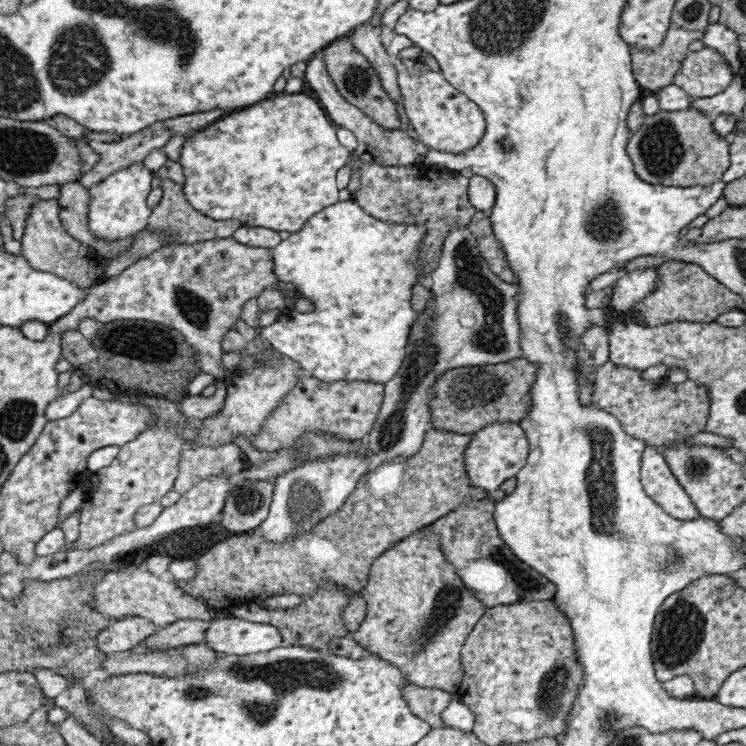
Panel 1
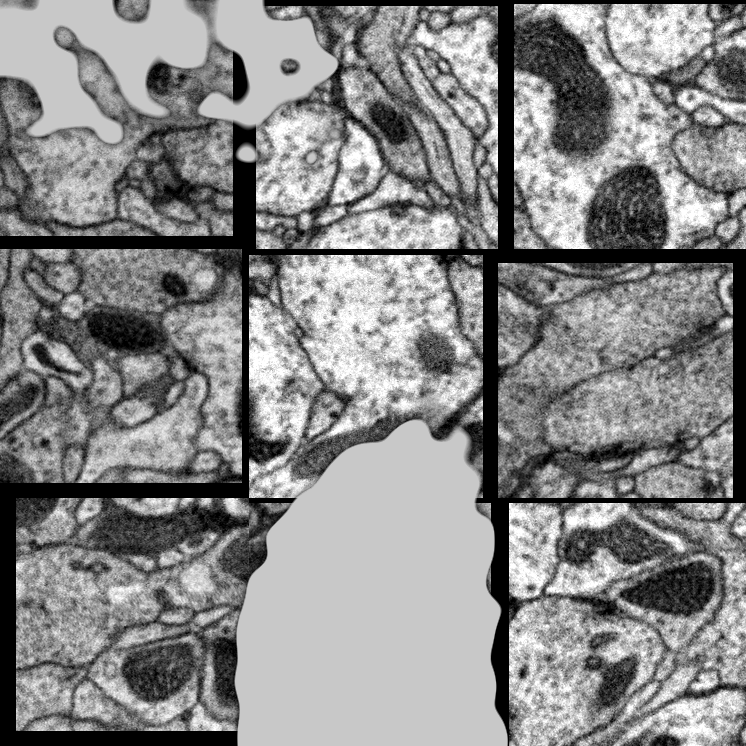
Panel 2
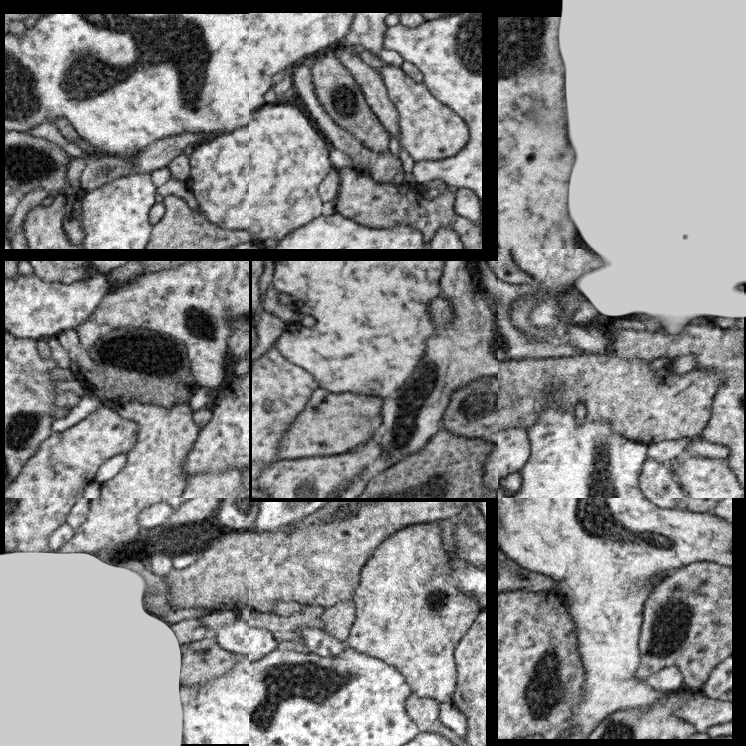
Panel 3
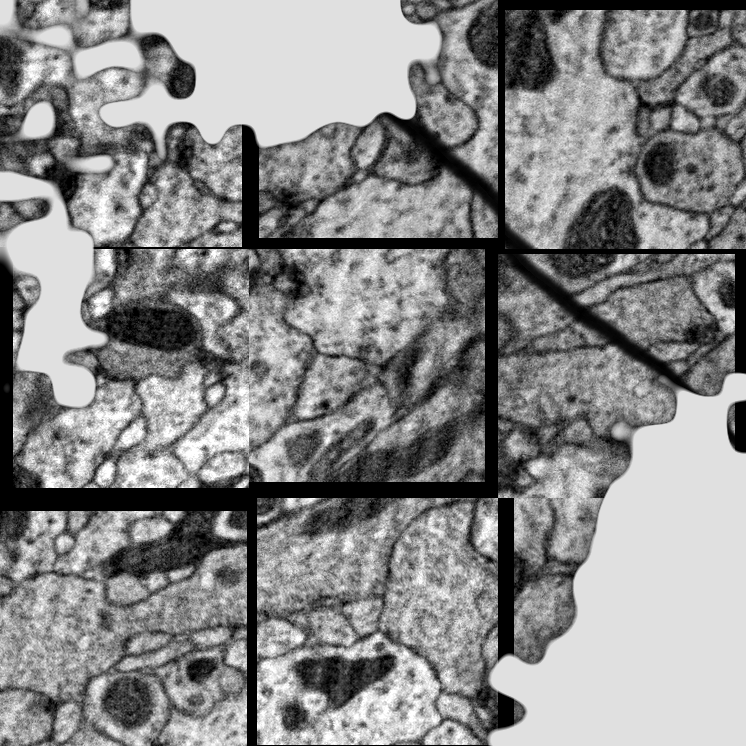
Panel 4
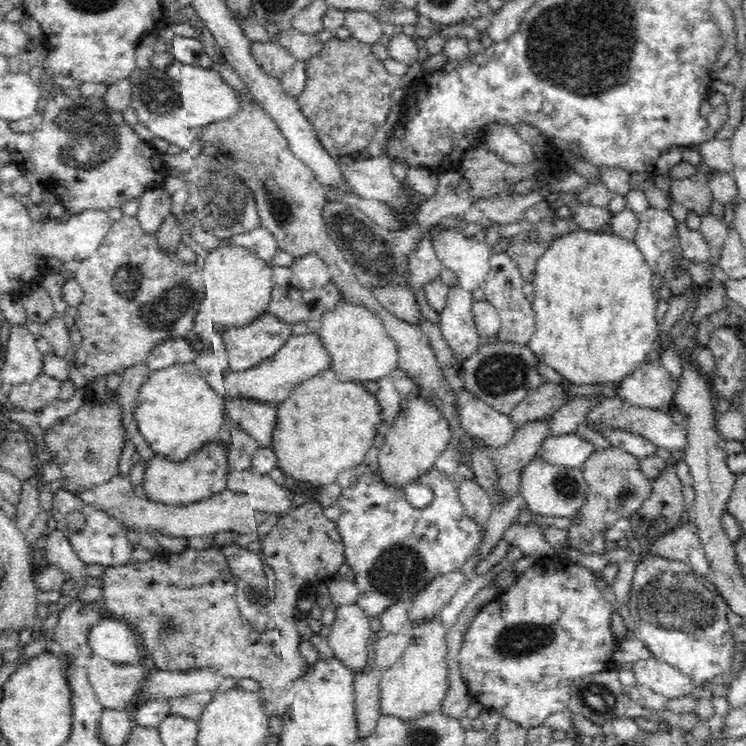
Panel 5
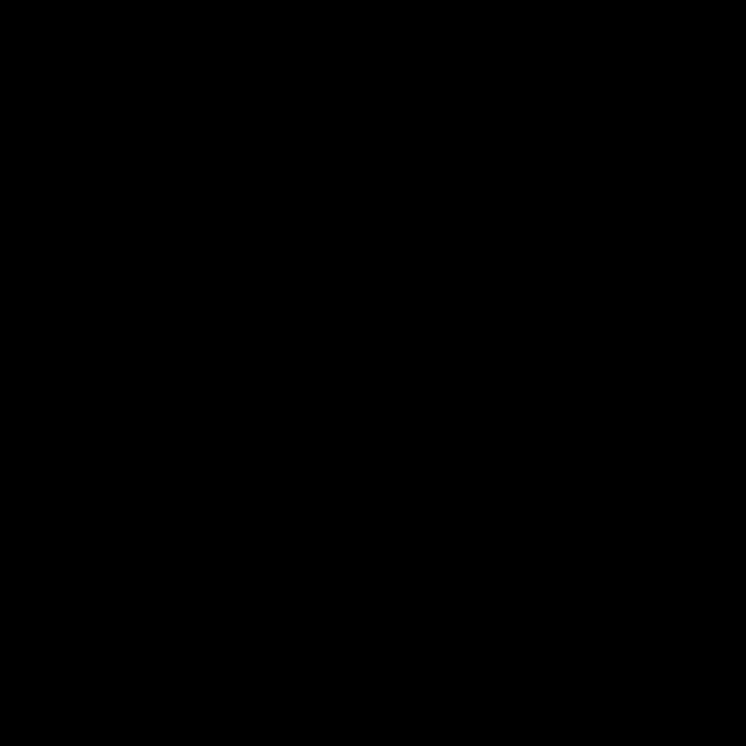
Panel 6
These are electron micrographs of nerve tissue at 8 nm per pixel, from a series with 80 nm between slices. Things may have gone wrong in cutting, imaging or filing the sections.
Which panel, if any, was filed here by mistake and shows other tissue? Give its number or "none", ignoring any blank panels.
5

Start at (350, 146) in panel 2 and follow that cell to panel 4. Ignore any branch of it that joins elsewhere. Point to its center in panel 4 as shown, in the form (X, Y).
(368, 147)

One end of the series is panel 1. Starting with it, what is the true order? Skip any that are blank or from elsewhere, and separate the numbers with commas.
1, 3, 4, 2

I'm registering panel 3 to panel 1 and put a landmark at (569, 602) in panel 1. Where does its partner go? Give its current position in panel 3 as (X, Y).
(555, 595)

